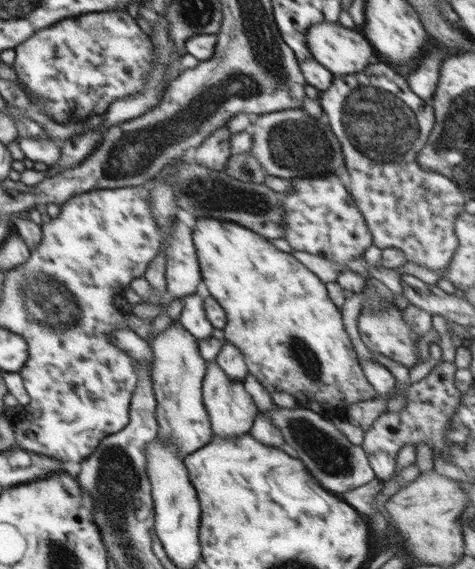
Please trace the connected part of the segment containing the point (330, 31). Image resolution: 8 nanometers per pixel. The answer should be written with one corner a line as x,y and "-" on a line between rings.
323,21
315,23
308,27
306,47
308,53
320,65
326,67
328,71
332,71
336,75
354,75
366,70
368,64
378,64
381,62
369,40
356,32
352,28
346,28
339,22
330,23

